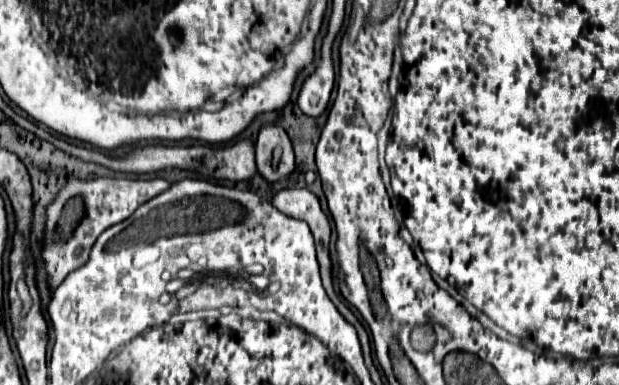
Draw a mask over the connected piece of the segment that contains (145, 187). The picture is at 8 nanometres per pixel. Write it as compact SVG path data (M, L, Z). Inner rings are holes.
M97 178L97 180L87 180L87 182L71 180L63 190L60 190L57 198L47 208L46 212L44 238L47 238L47 242L45 242L45 248L43 248L43 258L45 258L45 264L47 264L51 290L55 290L71 270L75 270L75 268L79 268L79 266L83 266L87 262L89 250L91 250L91 246L95 244L97 236L103 230L107 230L109 226L113 226L117 222L123 222L145 200L151 200L153 196L161 194L163 190L167 190L169 186L171 184L161 180L161 178L155 178L155 180L149 180L149 182L127 180L127 178ZM73 196L81 196L85 200L85 216L81 218L81 224L77 224L77 228L67 238L58 240L56 232L58 221L62 216L66 203Z

